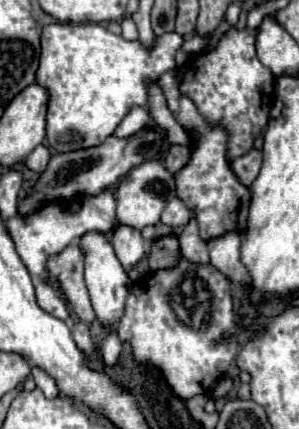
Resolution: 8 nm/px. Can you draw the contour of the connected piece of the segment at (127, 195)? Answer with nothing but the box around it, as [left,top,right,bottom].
[116,161,176,229]

